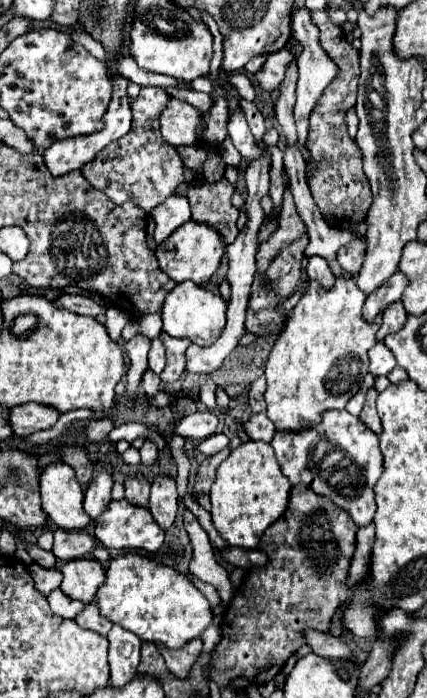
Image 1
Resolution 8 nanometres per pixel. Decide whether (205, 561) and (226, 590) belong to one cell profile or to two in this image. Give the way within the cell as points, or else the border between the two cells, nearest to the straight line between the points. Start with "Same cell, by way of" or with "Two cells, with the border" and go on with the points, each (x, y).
Same cell, by way of (217, 575)

